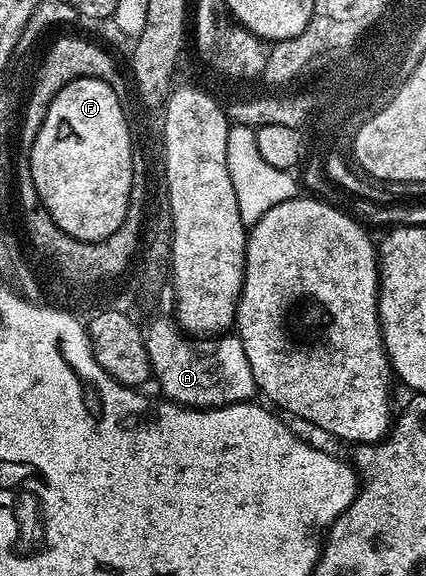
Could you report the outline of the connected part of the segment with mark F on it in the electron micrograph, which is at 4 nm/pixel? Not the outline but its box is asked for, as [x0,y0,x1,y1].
[31,78,133,242]

